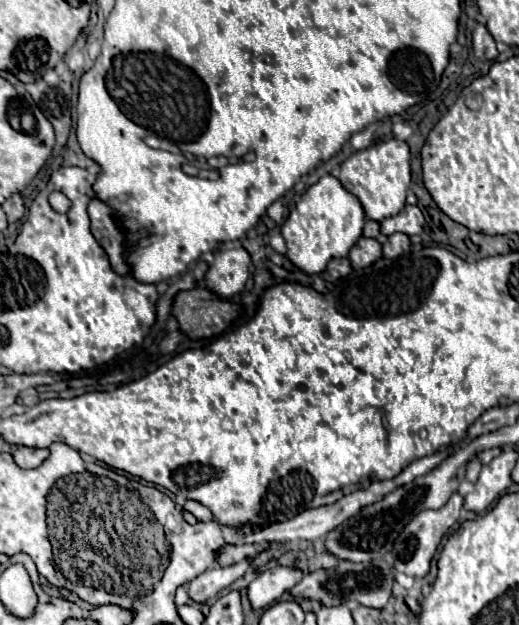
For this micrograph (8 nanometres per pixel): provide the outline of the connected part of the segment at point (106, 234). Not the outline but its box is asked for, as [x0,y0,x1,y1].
[87,198,129,276]

